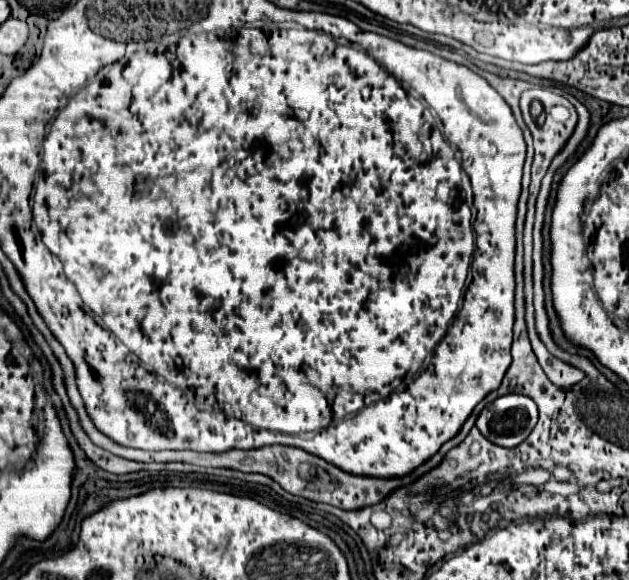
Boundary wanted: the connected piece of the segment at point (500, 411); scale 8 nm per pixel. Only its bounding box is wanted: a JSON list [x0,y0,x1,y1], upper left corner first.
[475,394,537,448]

